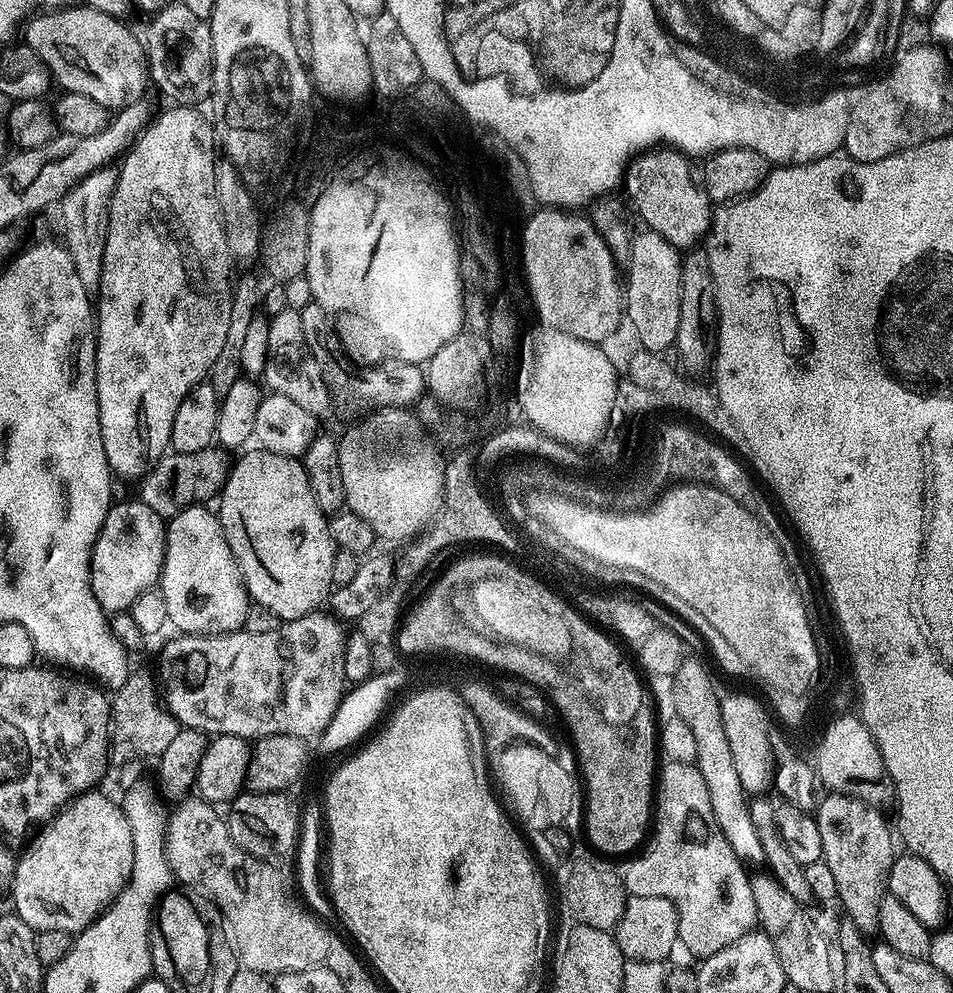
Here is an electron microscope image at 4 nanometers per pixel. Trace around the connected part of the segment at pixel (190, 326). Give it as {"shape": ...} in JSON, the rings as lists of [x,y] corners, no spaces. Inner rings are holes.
{"shape":[[[168,106],[164,113],[157,115],[152,123],[144,129],[140,137],[135,140],[132,147],[124,153],[118,164],[118,186],[114,186],[114,198],[110,202],[110,222],[109,233],[106,234],[105,256],[102,258],[101,282],[98,291],[98,299],[94,304],[94,319],[96,321],[96,393],[98,394],[98,410],[100,411],[100,433],[102,434],[102,446],[104,453],[108,459],[108,466],[112,469],[117,477],[120,476],[124,480],[136,480],[148,475],[152,471],[152,467],[166,455],[170,448],[170,426],[174,426],[174,414],[178,410],[178,406],[182,406],[182,398],[186,398],[186,394],[190,394],[193,386],[201,383],[209,375],[212,363],[221,353],[222,346],[225,345],[226,334],[230,325],[231,302],[233,295],[233,281],[228,281],[228,264],[230,265],[230,257],[228,255],[228,247],[226,246],[226,238],[224,237],[224,221],[220,218],[220,203],[216,197],[216,162],[218,159],[218,137],[214,131],[213,125],[210,123],[209,117],[200,113],[201,109],[196,106]]]}

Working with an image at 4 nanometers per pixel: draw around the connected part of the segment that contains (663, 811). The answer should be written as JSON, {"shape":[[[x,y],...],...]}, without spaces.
{"shape":[[[667,762],[659,769],[658,779],[655,783],[654,797],[654,830],[656,826],[656,837],[647,841],[644,856],[640,856],[637,860],[632,860],[628,864],[628,869],[623,869],[622,879],[624,881],[624,889],[628,891],[629,896],[649,896],[650,898],[666,898],[674,906],[674,910],[678,914],[678,940],[684,948],[692,956],[697,958],[705,958],[712,954],[717,954],[724,947],[730,947],[738,942],[743,935],[753,931],[757,927],[756,907],[754,906],[754,894],[752,893],[752,882],[750,872],[747,872],[745,861],[740,860],[734,854],[734,850],[730,850],[730,842],[726,842],[726,838],[722,834],[722,830],[718,830],[718,822],[714,822],[714,810],[710,806],[710,793],[706,791],[706,781],[702,779],[702,774],[696,769],[695,764],[687,764],[686,762]]]}

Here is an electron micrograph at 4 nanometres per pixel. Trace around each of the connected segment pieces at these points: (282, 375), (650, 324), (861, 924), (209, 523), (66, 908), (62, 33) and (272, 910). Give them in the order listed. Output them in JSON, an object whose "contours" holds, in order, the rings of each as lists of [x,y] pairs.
{"contours":[[[[286,307],[275,313],[269,319],[268,325],[270,326],[270,346],[262,373],[262,380],[265,380],[263,383],[272,392],[282,394],[282,398],[290,398],[290,402],[302,406],[302,410],[317,418],[333,415],[332,395],[322,378],[322,366],[318,366],[318,358],[314,358],[306,342],[306,334],[302,334],[302,318],[299,311]]],[[[651,230],[637,231],[632,238],[632,259],[626,271],[626,320],[636,331],[636,340],[646,352],[667,353],[676,343],[678,314],[682,310],[681,249]]],[[[832,792],[820,805],[818,804],[815,805],[814,815],[818,822],[818,830],[822,834],[823,859],[834,873],[838,886],[836,900],[844,907],[843,915],[854,922],[858,930],[865,936],[875,935],[879,931],[878,912],[882,910],[884,897],[889,895],[888,875],[898,855],[898,849],[892,845],[892,832],[884,822],[884,814],[879,809],[871,808],[861,800],[855,800],[853,796]]],[[[192,504],[167,521],[164,569],[158,587],[170,609],[170,625],[177,633],[222,636],[243,629],[250,607],[248,587],[213,509]]],[[[93,790],[76,797],[55,820],[47,821],[39,832],[27,845],[28,853],[21,855],[16,862],[16,877],[10,885],[16,902],[15,915],[37,932],[66,930],[79,934],[107,911],[127,885],[134,865],[130,822],[115,799],[112,801],[110,797],[103,796],[100,790]]],[[[87,4],[75,5],[71,8],[50,10],[39,13],[27,24],[24,42],[30,45],[34,54],[46,62],[52,71],[52,79],[65,93],[82,94],[83,97],[94,98],[109,110],[119,110],[137,103],[140,96],[150,88],[148,75],[148,57],[144,50],[141,37],[137,36],[126,26],[121,19],[114,18]]],[[[181,799],[176,809],[172,808],[168,818],[165,834],[165,856],[169,860],[173,877],[180,880],[185,889],[201,892],[207,896],[217,908],[224,923],[224,933],[234,950],[239,967],[249,968],[265,974],[297,972],[307,968],[323,965],[330,947],[333,933],[327,932],[325,925],[307,907],[302,906],[299,899],[292,900],[288,892],[284,892],[284,880],[276,876],[276,868],[272,863],[259,856],[251,856],[243,852],[230,838],[227,819],[214,810],[207,802],[189,804],[189,799]]]]}

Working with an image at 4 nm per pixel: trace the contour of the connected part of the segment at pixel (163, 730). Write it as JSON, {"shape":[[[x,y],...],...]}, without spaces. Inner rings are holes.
{"shape":[[[144,672],[131,676],[127,677],[129,680],[125,679],[121,683],[118,691],[110,700],[112,705],[110,756],[113,761],[144,760],[147,756],[159,758],[174,740],[174,736],[182,729],[180,721],[162,703],[158,695],[157,681],[155,679],[152,681]]]}

